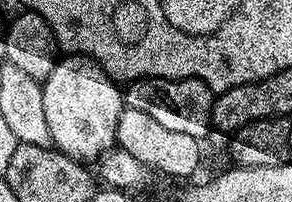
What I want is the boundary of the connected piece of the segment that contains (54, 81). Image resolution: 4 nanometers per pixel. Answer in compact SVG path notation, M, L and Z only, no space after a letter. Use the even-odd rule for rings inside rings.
M64 54L55 62L53 73L49 73L49 77L42 80L42 84L45 97L45 122L49 125L55 150L65 153L71 159L95 161L107 150L116 146L117 121L125 106L123 91L120 84L112 79L99 64L92 59L86 59L83 55Z

